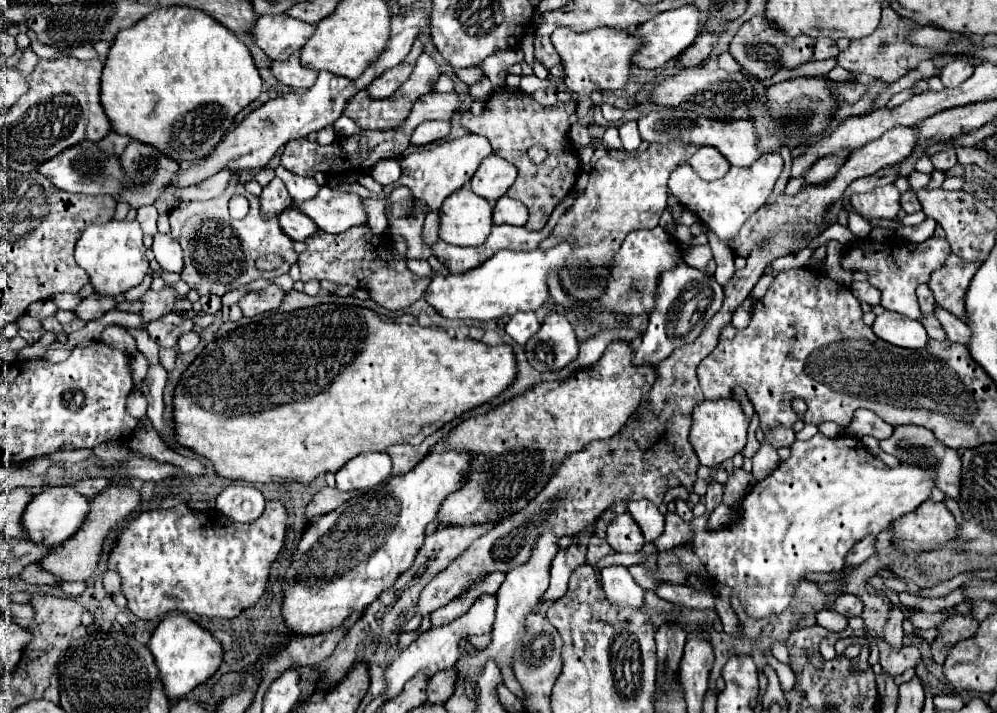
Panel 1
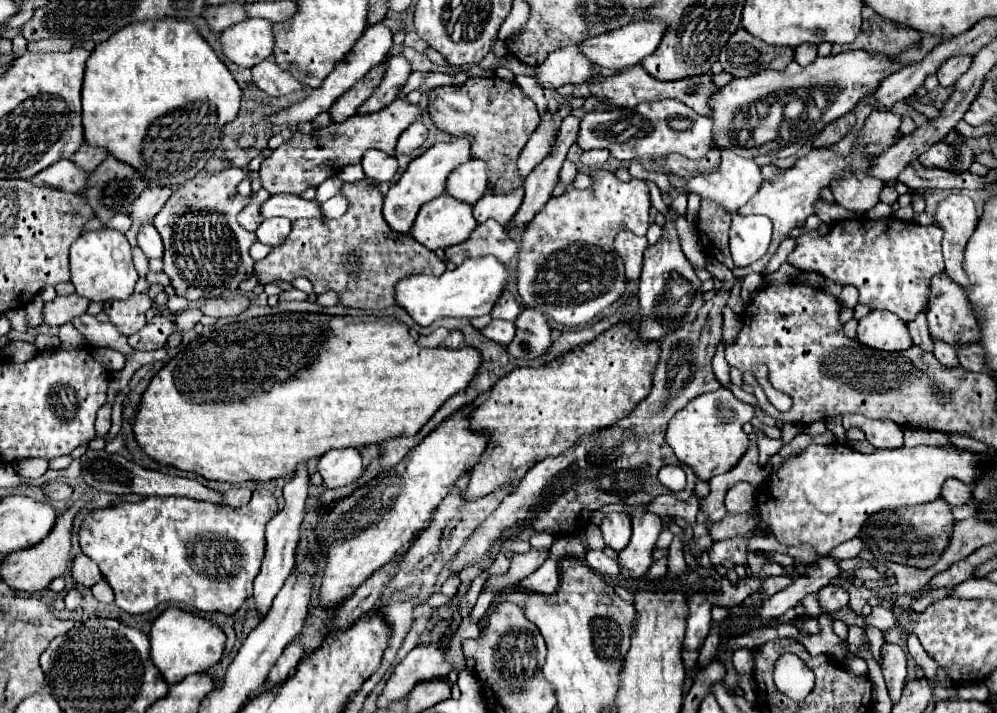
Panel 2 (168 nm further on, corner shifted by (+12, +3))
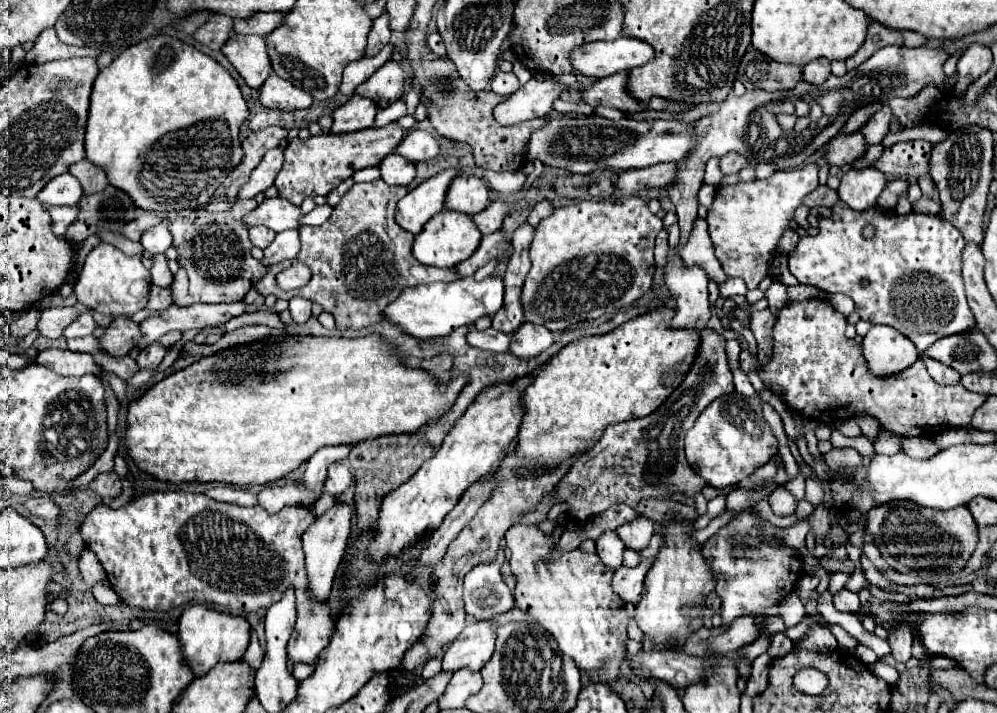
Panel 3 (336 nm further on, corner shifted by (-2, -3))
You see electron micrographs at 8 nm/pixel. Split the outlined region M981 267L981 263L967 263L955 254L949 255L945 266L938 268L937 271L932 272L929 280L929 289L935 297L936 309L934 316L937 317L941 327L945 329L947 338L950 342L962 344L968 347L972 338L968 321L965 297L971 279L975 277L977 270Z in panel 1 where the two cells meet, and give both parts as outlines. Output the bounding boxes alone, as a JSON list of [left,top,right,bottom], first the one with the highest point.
[[928,255,981,323],[934,306,972,347]]

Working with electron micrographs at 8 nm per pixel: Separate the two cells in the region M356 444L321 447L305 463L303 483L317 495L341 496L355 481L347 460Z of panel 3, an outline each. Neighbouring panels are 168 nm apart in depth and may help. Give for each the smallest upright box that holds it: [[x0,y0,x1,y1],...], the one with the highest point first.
[[303,444,356,495],[321,462,355,497]]

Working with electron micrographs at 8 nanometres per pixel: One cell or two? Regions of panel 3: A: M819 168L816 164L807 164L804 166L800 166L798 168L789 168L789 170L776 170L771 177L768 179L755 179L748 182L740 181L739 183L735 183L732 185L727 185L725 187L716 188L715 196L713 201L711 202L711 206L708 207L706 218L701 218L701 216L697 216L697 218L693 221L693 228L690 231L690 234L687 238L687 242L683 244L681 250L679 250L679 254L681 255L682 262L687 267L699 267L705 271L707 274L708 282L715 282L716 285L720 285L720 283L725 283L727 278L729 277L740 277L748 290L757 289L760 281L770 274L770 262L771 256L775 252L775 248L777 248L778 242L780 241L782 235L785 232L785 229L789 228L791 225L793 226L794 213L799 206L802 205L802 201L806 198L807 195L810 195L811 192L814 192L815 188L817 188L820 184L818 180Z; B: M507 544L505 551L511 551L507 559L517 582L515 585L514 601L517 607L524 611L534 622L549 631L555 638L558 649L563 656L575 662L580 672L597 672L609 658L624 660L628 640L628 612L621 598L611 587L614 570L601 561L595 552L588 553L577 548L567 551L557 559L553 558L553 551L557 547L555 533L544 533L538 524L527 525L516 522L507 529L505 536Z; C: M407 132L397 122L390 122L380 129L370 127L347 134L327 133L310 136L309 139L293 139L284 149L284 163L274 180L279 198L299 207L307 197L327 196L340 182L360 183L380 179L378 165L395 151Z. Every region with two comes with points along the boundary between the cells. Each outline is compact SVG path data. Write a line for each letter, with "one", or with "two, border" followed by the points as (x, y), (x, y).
A: two, border (706, 218), (707, 231), (714, 254), (722, 270), (728, 276)
B: one
C: two, border (377, 166), (357, 170), (351, 176), (351, 180)

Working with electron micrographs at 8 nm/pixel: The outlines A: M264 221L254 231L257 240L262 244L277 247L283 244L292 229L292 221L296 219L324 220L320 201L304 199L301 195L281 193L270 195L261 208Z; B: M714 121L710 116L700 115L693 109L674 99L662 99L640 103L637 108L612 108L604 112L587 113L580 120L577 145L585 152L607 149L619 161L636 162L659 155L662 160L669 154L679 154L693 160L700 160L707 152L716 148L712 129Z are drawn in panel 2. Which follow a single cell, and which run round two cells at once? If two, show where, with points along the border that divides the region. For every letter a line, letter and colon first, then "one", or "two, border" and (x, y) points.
A: two, border (264, 219), (271, 216), (284, 216), (291, 222)
B: one

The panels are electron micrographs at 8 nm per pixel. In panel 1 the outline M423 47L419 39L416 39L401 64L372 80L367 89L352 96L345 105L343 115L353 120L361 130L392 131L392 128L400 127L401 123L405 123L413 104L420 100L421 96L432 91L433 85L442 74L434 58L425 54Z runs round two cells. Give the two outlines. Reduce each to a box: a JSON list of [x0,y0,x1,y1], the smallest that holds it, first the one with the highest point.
[[366,39,424,100],[343,53,442,131]]

